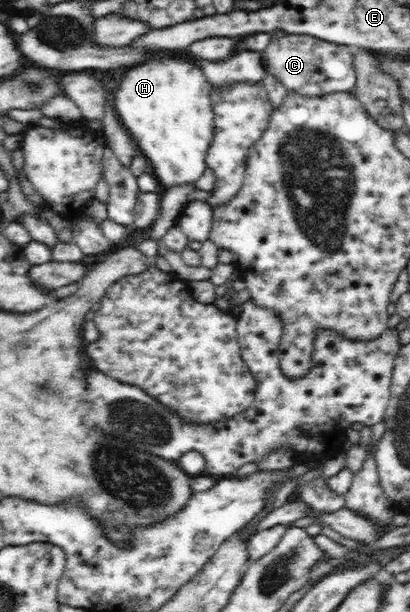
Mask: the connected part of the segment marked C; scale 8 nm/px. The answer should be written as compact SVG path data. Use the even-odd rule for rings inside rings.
M286 34L283 38L271 37L271 44L265 48L264 58L266 59L267 73L277 78L288 92L297 92L302 96L325 96L333 92L350 92L356 87L357 74L354 68L354 56L352 48L325 42L309 35Z

